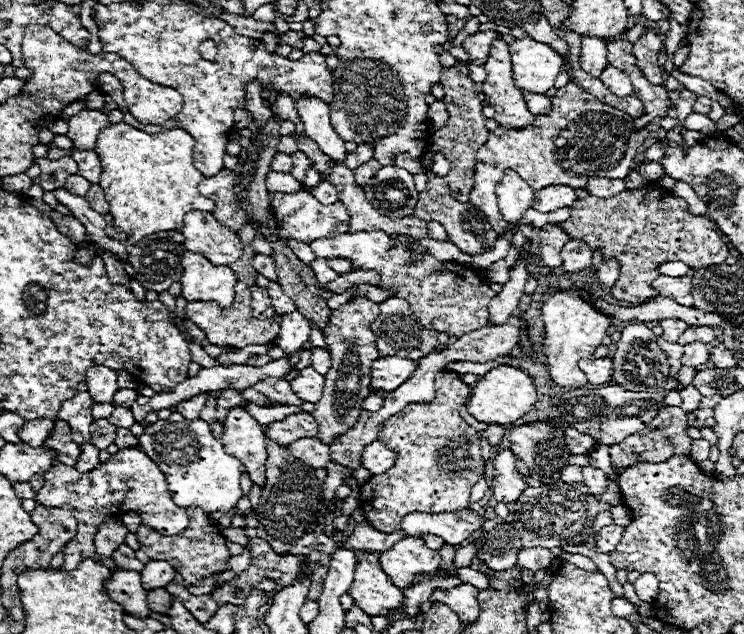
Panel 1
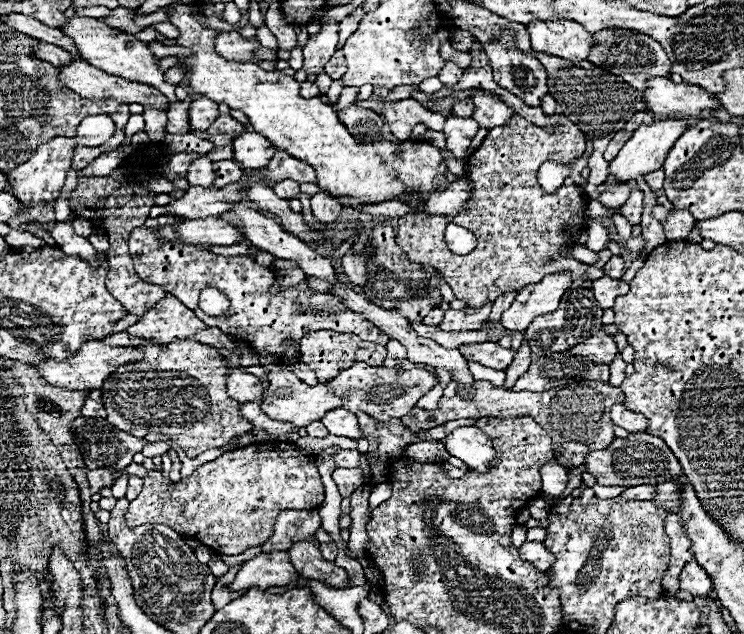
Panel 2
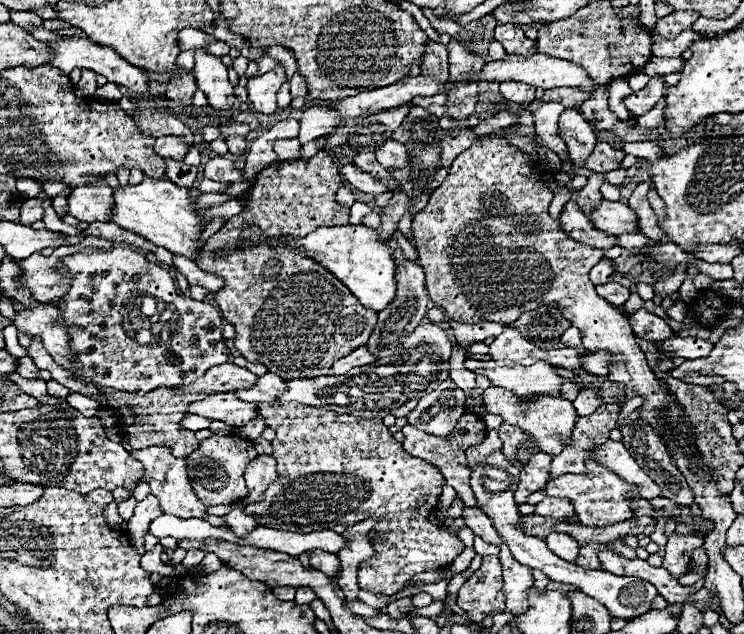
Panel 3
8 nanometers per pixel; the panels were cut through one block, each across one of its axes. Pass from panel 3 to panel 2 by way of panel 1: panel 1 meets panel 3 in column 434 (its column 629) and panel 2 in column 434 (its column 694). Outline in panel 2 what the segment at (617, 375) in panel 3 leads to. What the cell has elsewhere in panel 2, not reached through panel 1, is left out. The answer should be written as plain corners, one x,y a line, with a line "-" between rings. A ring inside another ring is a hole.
514,114
506,126
488,130
482,146
466,158
466,174
474,182
472,198
466,204
468,210
454,218
432,216
426,212
398,218
398,246
412,262
438,270
452,286
456,298
468,300
468,308
480,308
484,302
496,300
508,290
520,290
532,282
540,282
544,274
560,270
568,270
572,274
572,286
590,288
592,284
582,280
588,264
560,256
568,250
574,234
582,226
586,212
584,188
574,186
574,182
566,178
564,186
548,194
536,180
536,172
542,162
554,160
560,164
572,164
584,154
584,148
586,136
566,116
562,116
560,132
550,132
-
450,222
476,234
478,246
470,254
458,256
448,250
444,230
-
564,224
570,224
572,228
564,232

